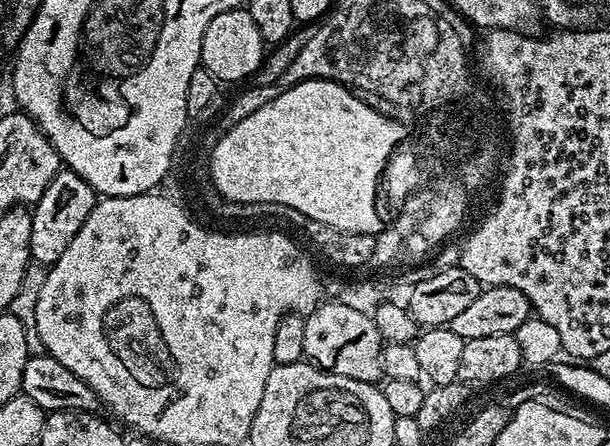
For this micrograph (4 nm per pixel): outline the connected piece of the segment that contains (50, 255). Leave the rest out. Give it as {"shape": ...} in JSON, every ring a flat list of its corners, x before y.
{"shape":[[64,167,54,179,50,179,50,187,42,191,42,199,38,199,31,210,32,226,30,227,30,251,32,261,37,265,51,267,58,259,62,259,62,251,70,247,70,239,82,231,82,223,96,206,98,194,79,177,73,169]]}

